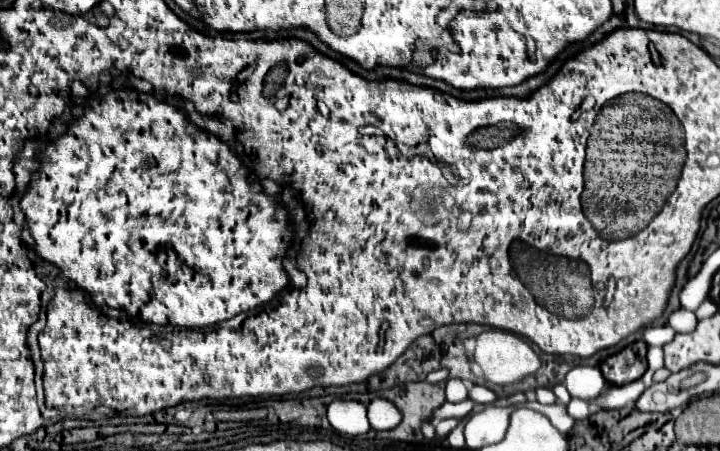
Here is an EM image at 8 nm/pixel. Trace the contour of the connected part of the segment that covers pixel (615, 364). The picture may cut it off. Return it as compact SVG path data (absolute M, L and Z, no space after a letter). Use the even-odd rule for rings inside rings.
M635 342L627 348L623 348L621 352L609 356L607 360L603 360L599 368L601 368L605 380L615 386L639 380L647 368L645 348L641 342Z

